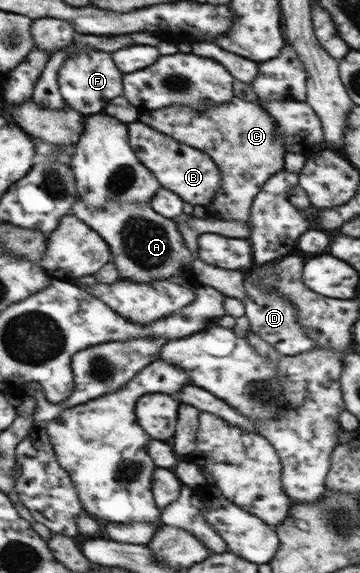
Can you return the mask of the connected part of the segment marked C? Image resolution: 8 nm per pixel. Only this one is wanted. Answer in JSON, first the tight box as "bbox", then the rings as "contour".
{"bbox":[137,97,285,227],"contour":[[[234,97],[228,102],[206,109],[173,105],[165,110],[141,110],[137,120],[185,146],[197,147],[214,159],[220,173],[221,189],[210,206],[205,205],[209,217],[237,220],[251,227],[251,204],[265,182],[283,170],[285,144],[281,142],[275,118],[256,103]]]}

